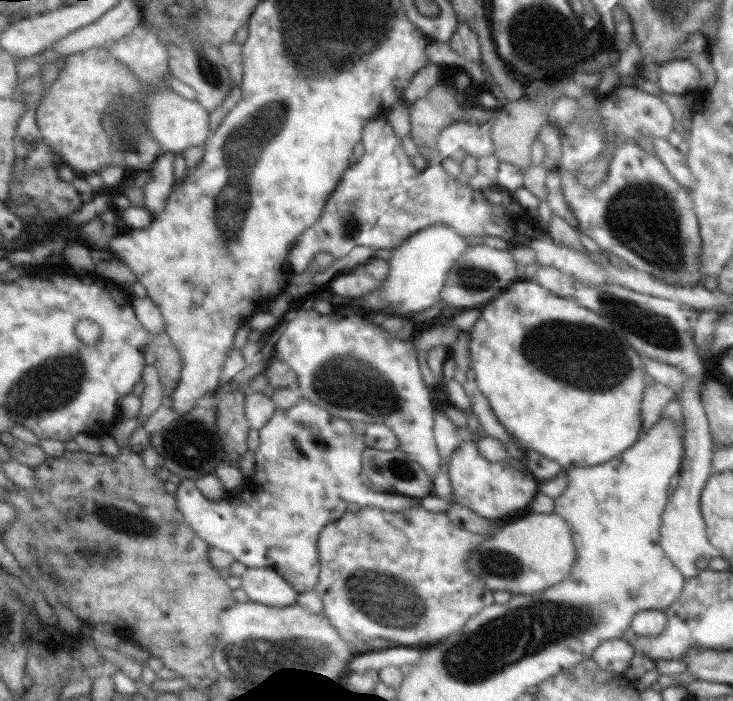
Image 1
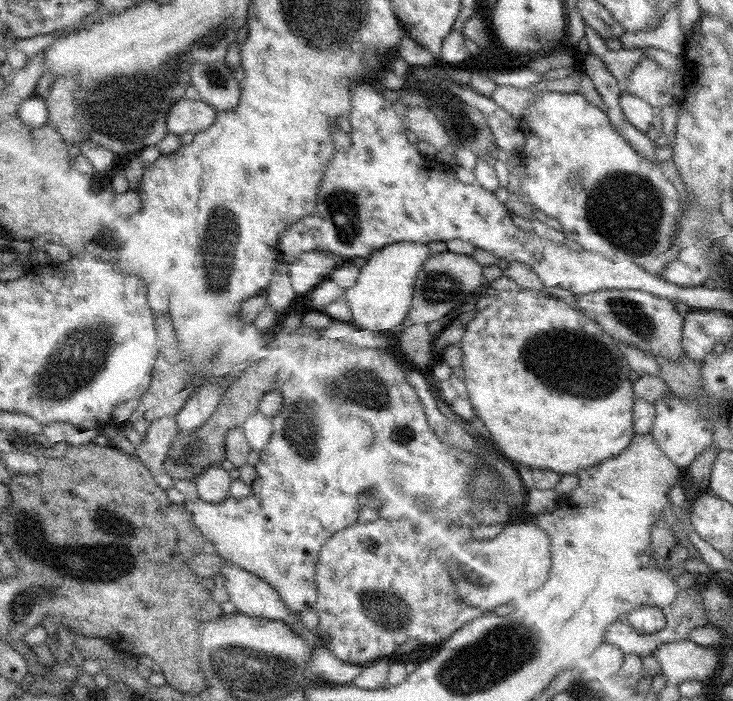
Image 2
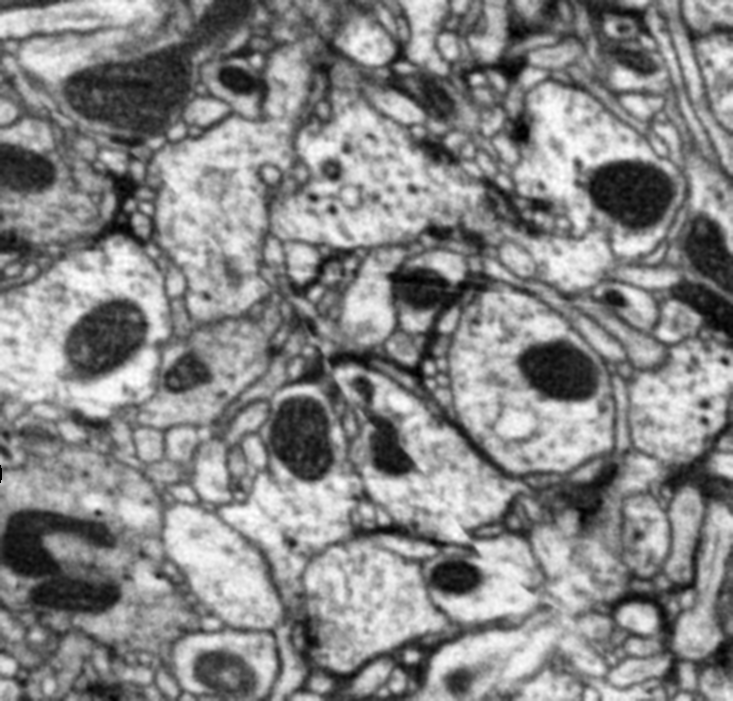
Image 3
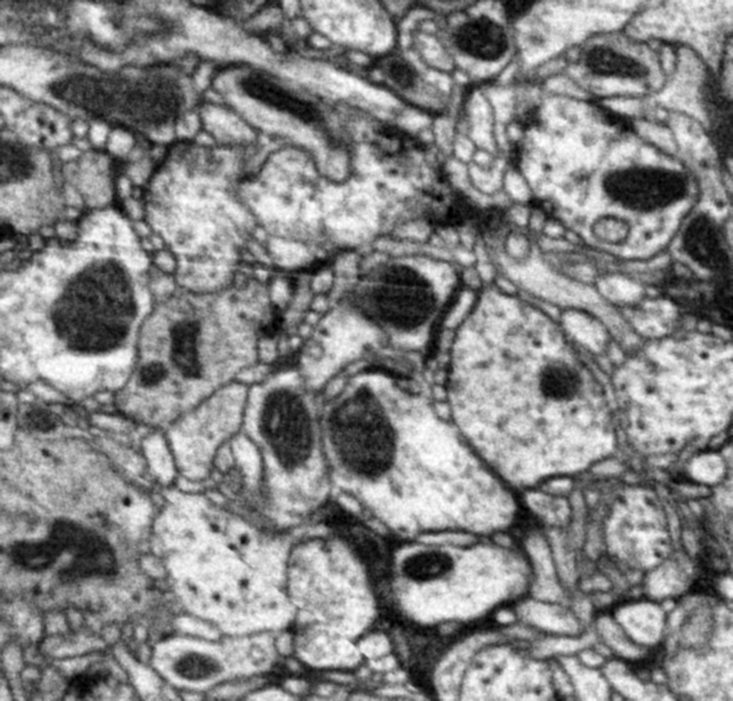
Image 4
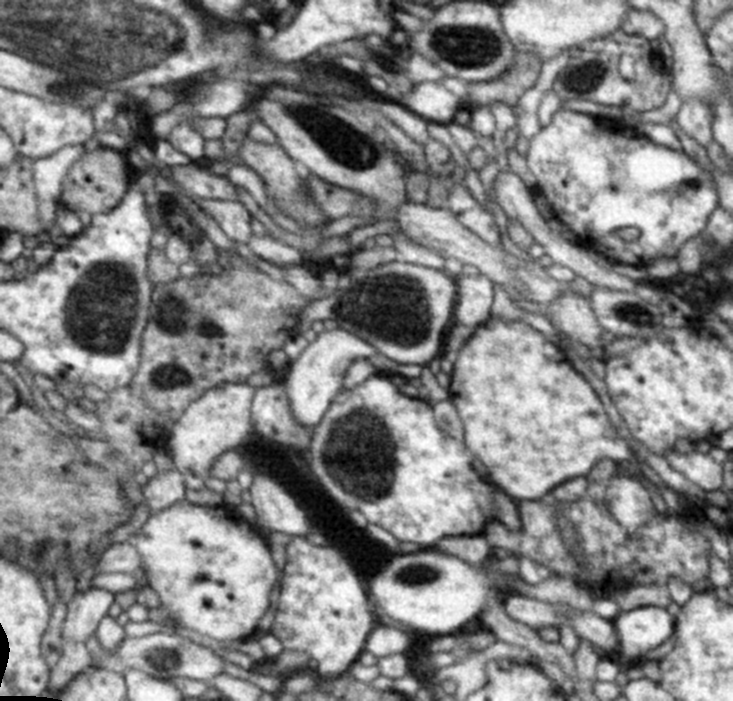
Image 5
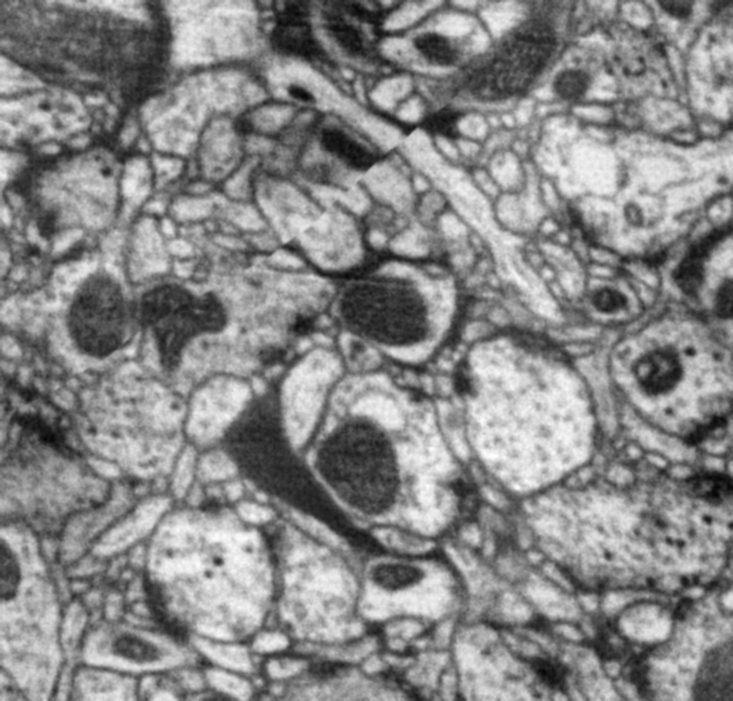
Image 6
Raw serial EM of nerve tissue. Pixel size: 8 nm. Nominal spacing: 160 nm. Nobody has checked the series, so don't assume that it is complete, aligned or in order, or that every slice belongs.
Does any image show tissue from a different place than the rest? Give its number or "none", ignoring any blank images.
none

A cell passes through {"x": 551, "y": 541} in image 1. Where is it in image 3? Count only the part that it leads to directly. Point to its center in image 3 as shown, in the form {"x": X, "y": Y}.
{"x": 471, "y": 589}

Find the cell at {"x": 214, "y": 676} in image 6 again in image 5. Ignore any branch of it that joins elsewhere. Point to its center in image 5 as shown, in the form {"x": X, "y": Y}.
{"x": 247, "y": 693}

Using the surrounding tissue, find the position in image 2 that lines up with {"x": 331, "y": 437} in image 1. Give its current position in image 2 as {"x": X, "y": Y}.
{"x": 336, "y": 443}

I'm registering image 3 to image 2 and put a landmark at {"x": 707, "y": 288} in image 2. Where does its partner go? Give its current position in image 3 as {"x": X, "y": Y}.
{"x": 696, "y": 286}

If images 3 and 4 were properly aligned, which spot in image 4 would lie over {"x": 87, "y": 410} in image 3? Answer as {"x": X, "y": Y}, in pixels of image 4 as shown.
{"x": 73, "y": 397}

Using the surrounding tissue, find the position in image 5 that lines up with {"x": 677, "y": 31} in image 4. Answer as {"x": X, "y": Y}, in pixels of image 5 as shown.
{"x": 683, "y": 36}

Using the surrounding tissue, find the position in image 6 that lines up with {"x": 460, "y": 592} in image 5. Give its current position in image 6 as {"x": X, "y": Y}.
{"x": 466, "y": 588}

